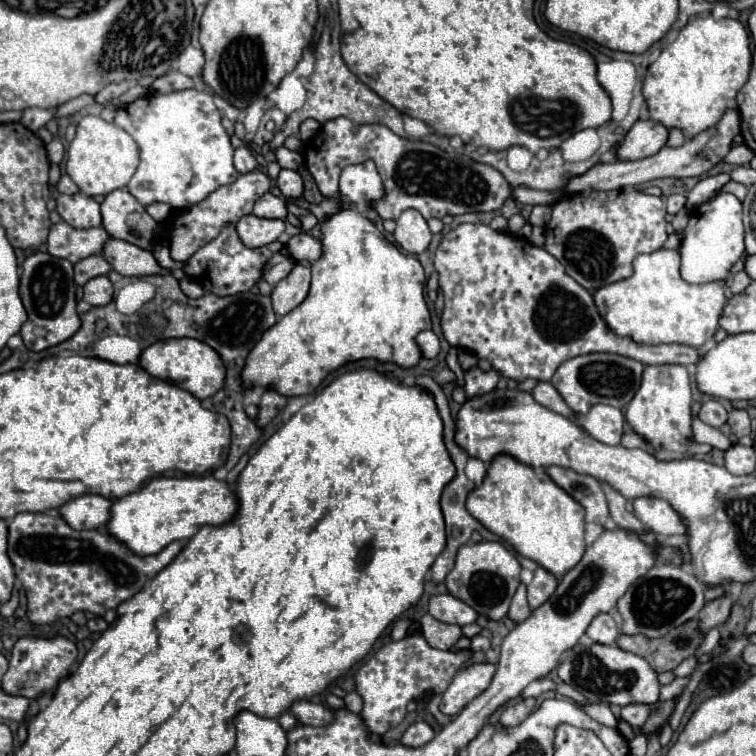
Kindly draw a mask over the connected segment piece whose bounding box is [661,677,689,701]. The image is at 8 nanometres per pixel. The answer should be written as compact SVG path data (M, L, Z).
M675 677L669 685L661 687L661 691L663 691L663 701L667 701L667 699L673 699L673 697L681 695L681 691L683 691L683 689L685 689L685 685L687 685L687 681L689 681L689 677Z

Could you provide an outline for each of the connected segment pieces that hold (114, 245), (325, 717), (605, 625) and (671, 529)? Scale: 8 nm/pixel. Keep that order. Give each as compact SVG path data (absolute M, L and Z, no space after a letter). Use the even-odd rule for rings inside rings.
M109 237L103 245L103 257L121 275L143 277L143 275L165 273L165 269L157 265L153 253L149 253L145 249L137 249L137 245L131 245L121 239Z
M295 701L289 711L303 723L303 725L327 725L329 721L333 721L333 713L331 709L311 703L311 701Z
M599 613L587 627L587 637L601 645L613 645L617 635L617 623L609 613Z
M637 497L633 499L635 517L657 535L685 535L681 517L673 513L673 507L659 497Z

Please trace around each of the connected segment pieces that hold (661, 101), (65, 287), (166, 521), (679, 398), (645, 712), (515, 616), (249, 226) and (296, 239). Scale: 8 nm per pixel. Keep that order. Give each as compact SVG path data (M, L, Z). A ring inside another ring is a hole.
M701 15L689 21L679 37L663 49L659 59L647 69L643 95L651 119L665 127L681 129L685 137L695 137L717 125L749 77L752 65L750 40L748 31L737 19L715 21L713 15Z
M41 251L31 253L23 263L19 295L29 315L27 323L21 329L21 337L29 349L43 351L47 347L53 347L69 339L81 327L81 319L75 311L77 301L75 301L75 281L73 281L71 261L55 259L49 253L41 253ZM39 329L45 329L45 331L39 331Z
M155 477L149 481L143 489L129 493L121 499L115 499L111 509L109 509L109 521L107 521L107 533L125 545L129 551L133 551L139 557L145 555L155 555L161 549L165 549L173 541L183 541L191 539L201 525L223 525L237 513L237 497L229 489L225 481L217 481L215 477Z
M647 365L643 381L629 401L625 419L631 429L643 435L651 445L669 453L685 453L685 433L691 433L691 383L683 365Z
M633 703L633 705L627 705L621 709L621 715L619 719L621 721L627 721L629 725L633 727L641 727L645 723L645 719L653 713L655 709L651 705L641 705L641 703Z
M521 583L517 587L517 593L513 595L513 601L511 601L511 607L509 607L509 617L515 621L515 623L521 623L523 619L527 619L531 615L531 607L527 605L527 587Z
M243 215L237 221L237 233L243 241L243 245L249 247L263 247L279 239L279 235L285 231L283 219L259 219Z
M299 233L299 235L293 235L287 241L287 251L297 261L313 263L313 261L317 261L321 257L321 243L319 243L319 239L313 239L307 233Z

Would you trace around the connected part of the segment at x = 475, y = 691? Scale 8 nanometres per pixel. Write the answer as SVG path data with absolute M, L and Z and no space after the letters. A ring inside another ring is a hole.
M477 663L467 669L461 669L453 677L447 691L443 693L441 713L455 717L467 703L471 703L477 695L481 695L489 687L493 673L495 673L495 665L491 663Z

